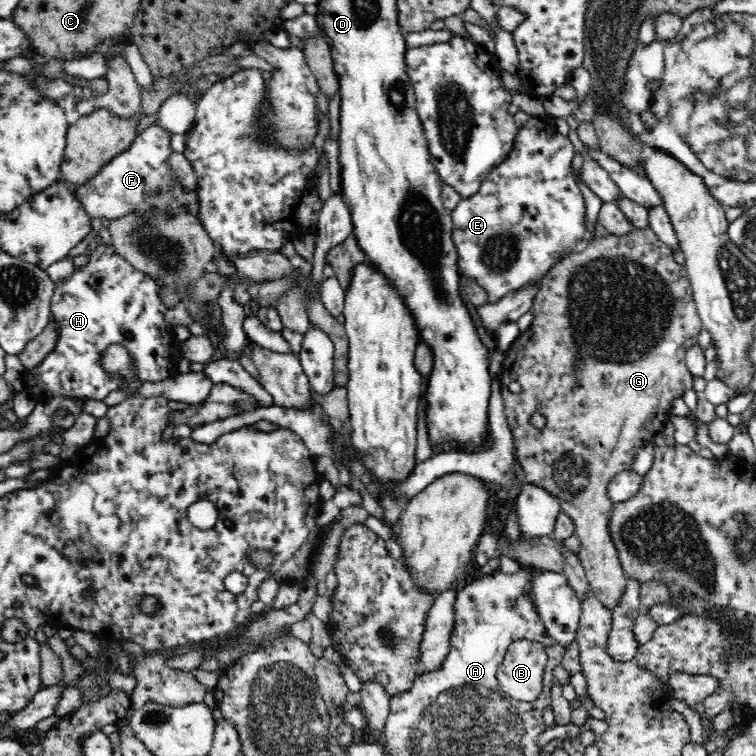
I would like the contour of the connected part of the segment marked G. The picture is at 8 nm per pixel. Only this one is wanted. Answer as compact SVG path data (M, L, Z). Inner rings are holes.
M650 227L644 228L644 230L634 229L631 230L628 234L623 234L620 236L607 233L607 235L603 237L591 239L583 247L581 247L580 250L568 254L567 257L564 257L560 262L558 262L558 264L554 265L548 271L547 276L542 279L542 282L539 284L539 291L537 293L538 294L534 300L534 304L530 310L533 313L532 322L526 331L521 332L518 340L512 344L510 350L508 350L508 352L505 354L501 372L498 374L500 384L499 387L501 388L501 395L504 405L504 416L506 417L506 421L508 421L508 426L510 426L514 452L517 454L519 464L523 468L526 482L545 488L558 500L558 502L560 502L561 511L568 515L572 521L574 521L575 535L578 536L578 539L580 539L580 552L578 552L577 555L580 557L581 564L585 569L589 586L592 589L592 593L594 593L594 597L596 597L598 601L602 602L602 605L606 605L606 607L612 610L618 604L622 594L624 594L625 588L628 586L628 578L625 576L624 570L622 569L620 560L618 558L617 549L615 548L610 535L610 518L612 517L612 510L615 508L615 503L608 497L607 486L610 484L612 478L631 466L631 463L634 462L634 458L640 448L644 447L647 443L650 443L656 434L663 432L664 428L666 428L665 422L669 419L673 419L670 414L672 402L674 402L674 400L676 400L676 398L679 396L681 397L689 388L692 388L693 376L686 366L685 354L690 347L693 347L694 344L697 343L698 335L700 334L700 330L703 328L702 319L700 318L696 308L696 302L694 301L692 293L692 285L690 284L690 279L688 279L688 275L686 274L686 269L684 269L682 265L678 264L678 262L674 260L673 250L669 246L666 246L663 242L660 242L660 239L656 236L656 233ZM532 414L540 414L540 416L544 416L544 420L546 420L546 422L543 428L536 428L536 426L532 425L532 422L530 422L530 416L532 416Z

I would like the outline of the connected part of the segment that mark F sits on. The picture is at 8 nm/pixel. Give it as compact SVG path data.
M153 122L136 136L128 150L117 155L90 182L77 186L74 194L86 209L90 220L107 218L111 221L135 210L145 217L145 214L154 207L166 215L188 209L192 215L199 218L197 189L183 190L173 179L168 161L173 154L172 147L170 147L171 135L171 132L160 128Z

